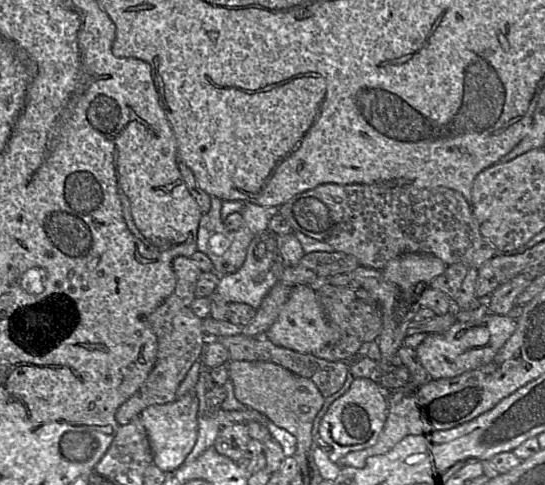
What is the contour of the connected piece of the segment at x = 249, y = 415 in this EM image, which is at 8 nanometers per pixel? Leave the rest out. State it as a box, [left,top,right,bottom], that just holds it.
[183,399,271,464]

